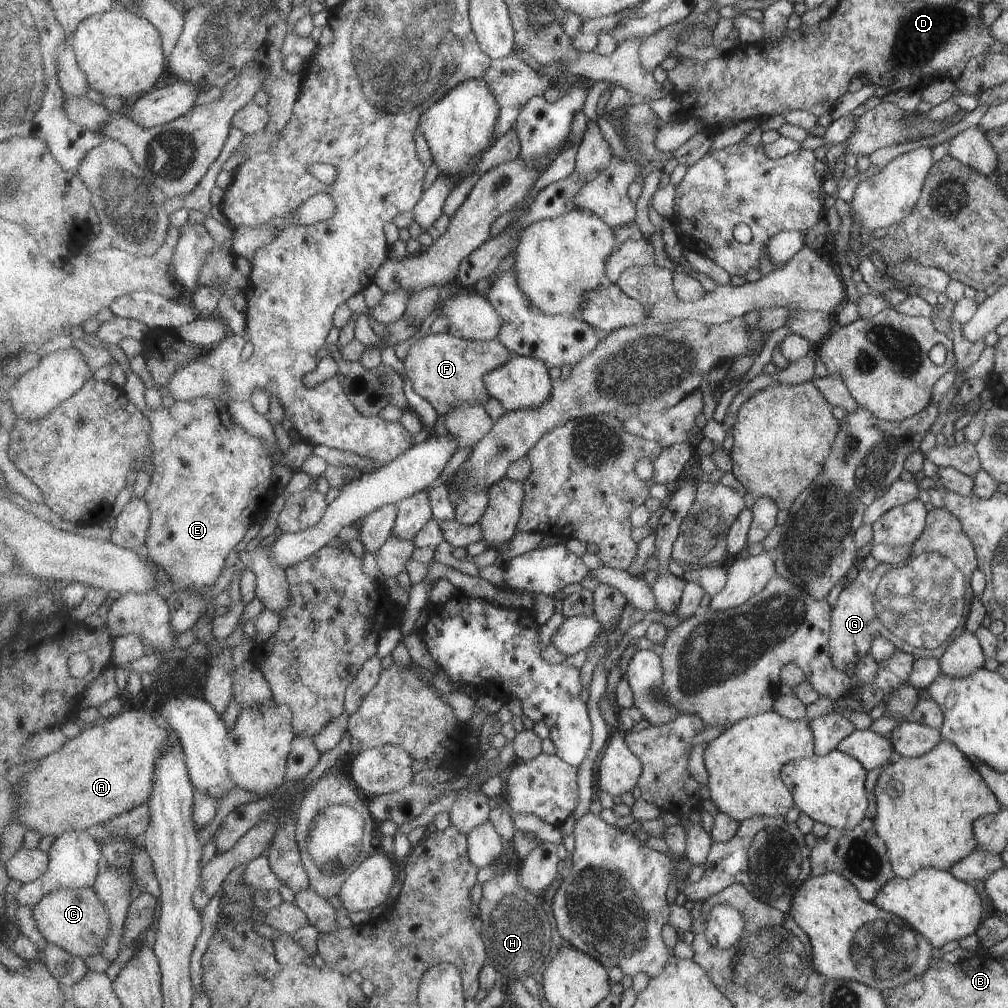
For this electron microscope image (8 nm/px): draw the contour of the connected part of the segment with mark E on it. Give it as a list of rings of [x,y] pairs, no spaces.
[[[86,333],[83,335],[84,341],[89,343],[92,347],[106,348],[109,351],[109,355],[114,358],[113,360],[121,367],[124,373],[127,373],[127,381],[123,385],[125,395],[136,404],[137,408],[141,410],[145,415],[149,417],[149,420],[152,420],[152,441],[154,442],[154,470],[151,476],[150,484],[145,492],[145,497],[148,502],[149,508],[152,512],[152,520],[148,530],[148,537],[145,544],[145,552],[147,558],[151,562],[159,565],[162,569],[166,570],[173,587],[177,590],[191,589],[192,591],[205,591],[207,592],[215,583],[216,580],[220,578],[220,574],[223,572],[226,566],[226,560],[231,551],[243,540],[243,536],[247,534],[247,530],[253,525],[273,504],[273,500],[277,498],[277,482],[273,482],[271,474],[273,474],[273,466],[271,466],[271,458],[269,458],[269,450],[265,448],[263,440],[259,438],[254,438],[245,432],[239,424],[233,422],[233,418],[229,415],[227,411],[227,403],[232,400],[228,396],[223,399],[213,399],[211,397],[197,397],[192,398],[191,400],[182,400],[176,401],[173,406],[169,408],[164,408],[163,406],[158,410],[152,410],[147,406],[145,402],[145,389],[147,386],[143,385],[142,382],[136,381],[134,375],[129,372],[129,360],[126,358],[122,349],[119,345],[116,344],[106,344],[101,342],[96,334]]]

